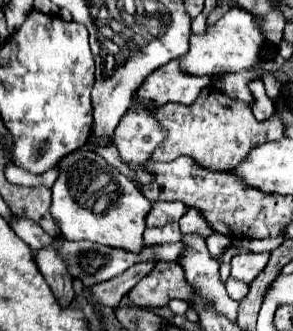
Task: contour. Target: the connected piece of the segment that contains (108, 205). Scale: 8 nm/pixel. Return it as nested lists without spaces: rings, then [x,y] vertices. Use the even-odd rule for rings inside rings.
[[[81,147],[65,155],[59,163],[59,177],[51,187],[51,215],[57,221],[63,237],[69,241],[95,241],[109,247],[121,247],[133,253],[143,249],[145,215],[151,209],[151,201],[137,189],[137,185],[125,175],[117,173],[95,151]]]

